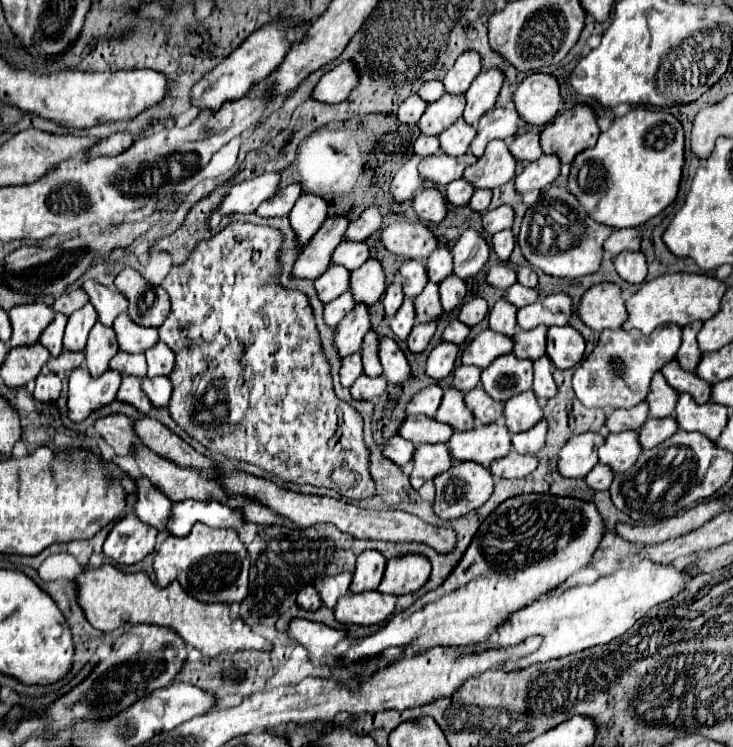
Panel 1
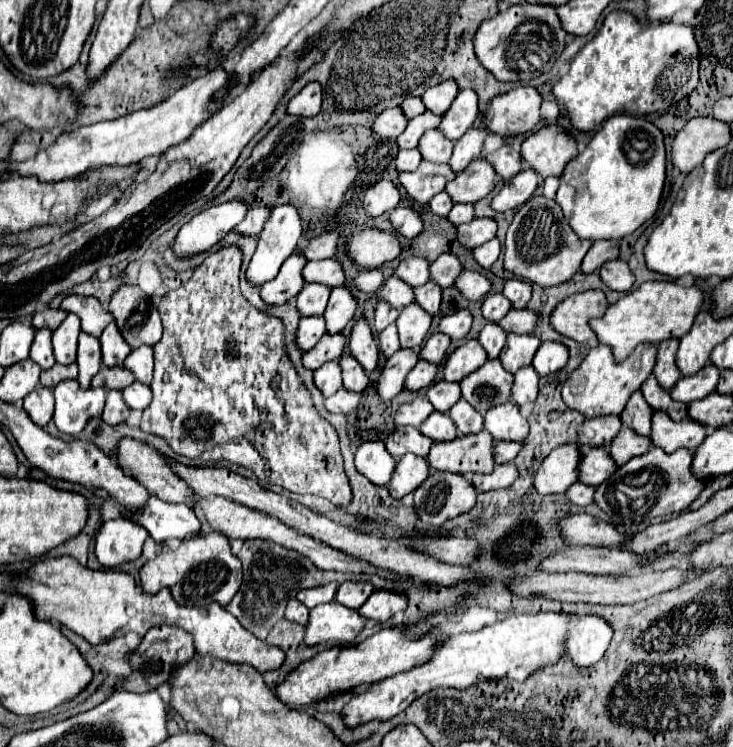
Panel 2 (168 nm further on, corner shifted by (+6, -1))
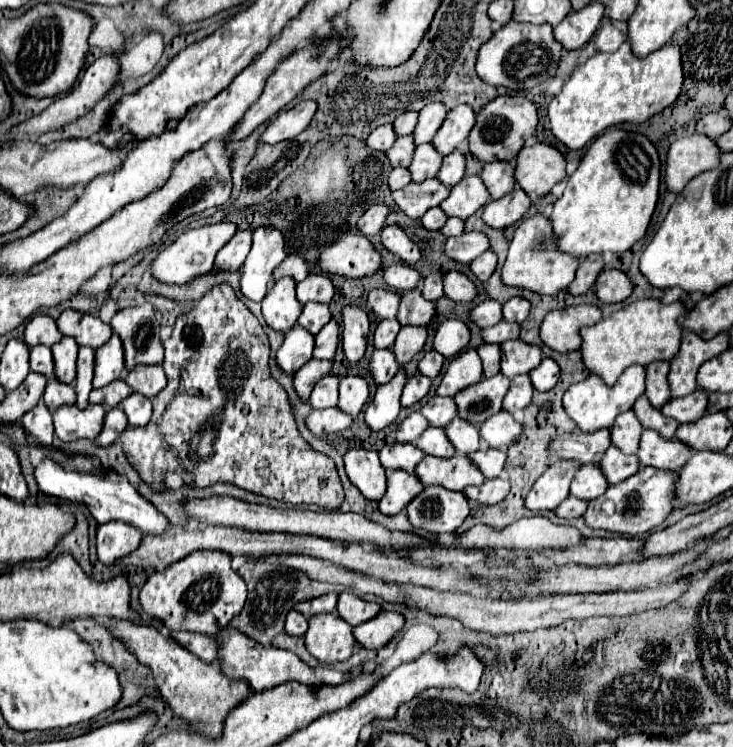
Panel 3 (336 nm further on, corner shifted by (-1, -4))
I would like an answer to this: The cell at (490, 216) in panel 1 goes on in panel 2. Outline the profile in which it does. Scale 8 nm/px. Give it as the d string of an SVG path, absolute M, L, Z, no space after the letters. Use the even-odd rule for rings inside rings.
M474 218L462 226L456 226L458 242L464 248L478 248L496 236L496 222L490 218Z

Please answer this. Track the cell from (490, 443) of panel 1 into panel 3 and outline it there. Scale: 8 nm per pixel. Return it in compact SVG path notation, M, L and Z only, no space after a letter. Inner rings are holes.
M425 455L415 469L415 475L425 485L445 485L455 491L463 491L469 485L481 485L485 481L483 473L467 455L455 455L451 459Z

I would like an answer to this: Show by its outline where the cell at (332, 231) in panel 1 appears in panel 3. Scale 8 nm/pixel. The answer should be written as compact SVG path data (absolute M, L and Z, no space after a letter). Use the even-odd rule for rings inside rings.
M281 277L275 281L275 285L265 295L263 317L269 327L277 331L285 331L295 325L303 309L303 305L295 297L295 285L297 283L293 277Z

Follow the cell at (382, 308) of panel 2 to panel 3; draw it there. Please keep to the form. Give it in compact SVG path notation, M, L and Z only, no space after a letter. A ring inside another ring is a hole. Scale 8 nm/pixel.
M383 319L379 321L377 329L375 329L375 335L373 335L373 345L375 349L385 349L385 347L391 347L395 343L395 337L399 333L399 321L397 319Z

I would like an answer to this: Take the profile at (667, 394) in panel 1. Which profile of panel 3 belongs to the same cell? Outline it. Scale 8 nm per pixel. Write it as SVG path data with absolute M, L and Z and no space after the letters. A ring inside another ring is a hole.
M629 409L625 413L621 413L615 421L615 425L611 427L611 443L617 445L623 453L637 453L639 449L639 441L641 441L641 433L643 433L643 425L637 419L635 411Z

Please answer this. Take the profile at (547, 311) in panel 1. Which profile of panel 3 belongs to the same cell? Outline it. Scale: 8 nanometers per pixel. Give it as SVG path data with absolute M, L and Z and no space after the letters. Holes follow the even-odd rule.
M499 321L497 325L483 329L483 341L485 343L503 343L507 339L519 339L519 331L521 331L519 323Z

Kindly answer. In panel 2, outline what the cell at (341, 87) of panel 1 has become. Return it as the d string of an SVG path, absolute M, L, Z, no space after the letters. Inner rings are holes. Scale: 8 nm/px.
M310 82L302 88L300 94L296 94L288 106L286 106L286 114L288 116L304 116L304 118L312 118L320 112L322 106L322 86L318 82Z

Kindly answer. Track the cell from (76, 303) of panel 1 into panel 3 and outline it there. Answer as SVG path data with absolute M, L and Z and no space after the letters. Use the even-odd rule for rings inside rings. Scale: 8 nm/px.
M35 315L35 317L27 323L25 335L23 335L23 339L25 339L25 343L27 343L29 347L35 347L37 343L51 347L51 345L55 345L57 341L61 341L61 337L63 337L63 335L61 335L61 331L57 329L55 319L53 319L53 317L45 317L45 315Z

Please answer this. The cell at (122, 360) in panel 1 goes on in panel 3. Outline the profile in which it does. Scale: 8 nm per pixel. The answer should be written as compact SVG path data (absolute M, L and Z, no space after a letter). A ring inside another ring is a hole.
M117 379L117 381L113 381L101 389L93 389L89 403L101 403L101 405L105 405L105 409L113 409L131 393L133 393L133 389L129 389L129 385L125 381Z

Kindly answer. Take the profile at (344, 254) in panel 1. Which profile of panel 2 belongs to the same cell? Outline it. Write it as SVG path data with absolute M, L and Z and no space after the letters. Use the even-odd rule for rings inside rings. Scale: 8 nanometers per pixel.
M328 258L328 260L318 260L318 262L308 262L302 270L302 278L308 284L318 282L328 288L334 288L334 286L344 284L344 270L336 260Z

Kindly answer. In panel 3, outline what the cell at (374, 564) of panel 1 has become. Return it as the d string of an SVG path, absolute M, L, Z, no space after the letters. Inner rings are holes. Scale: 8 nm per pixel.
M341 593L339 595L339 603L337 603L337 611L349 625L355 627L355 625L375 617L381 611L381 605L363 601L361 597L351 595L351 593Z

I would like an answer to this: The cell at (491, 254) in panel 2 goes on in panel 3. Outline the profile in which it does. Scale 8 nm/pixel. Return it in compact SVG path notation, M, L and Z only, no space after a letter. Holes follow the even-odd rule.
M485 251L481 257L477 257L471 265L471 271L485 283L489 277L491 277L491 273L495 271L495 267L497 267L497 255L495 255L495 251Z

